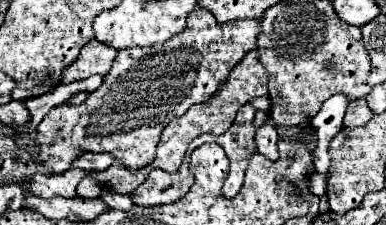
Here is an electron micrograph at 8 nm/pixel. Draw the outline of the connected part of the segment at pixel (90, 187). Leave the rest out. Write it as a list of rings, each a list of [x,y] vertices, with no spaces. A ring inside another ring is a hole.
[[[86,176],[86,178],[82,178],[82,182],[78,184],[78,196],[82,196],[82,198],[96,198],[96,196],[100,196],[100,186],[90,178],[90,176]]]

